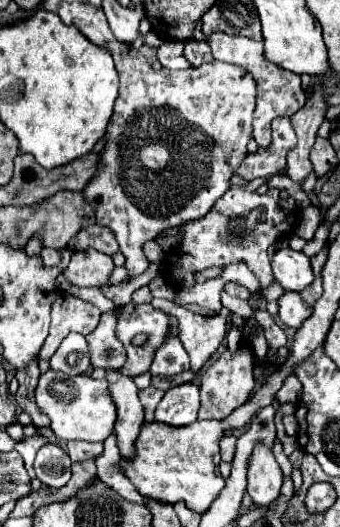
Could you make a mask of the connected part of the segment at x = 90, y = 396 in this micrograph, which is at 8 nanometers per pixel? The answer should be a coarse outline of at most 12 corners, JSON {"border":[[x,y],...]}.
{"border":[[49,369],[35,399],[61,441],[105,441],[109,383]]}

